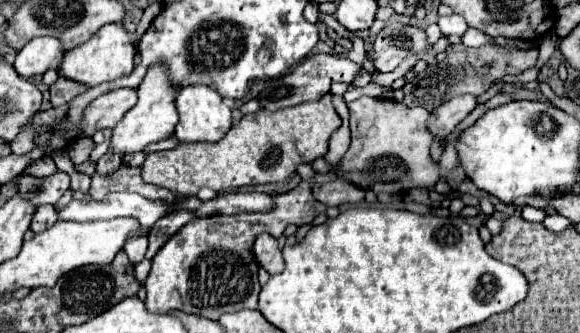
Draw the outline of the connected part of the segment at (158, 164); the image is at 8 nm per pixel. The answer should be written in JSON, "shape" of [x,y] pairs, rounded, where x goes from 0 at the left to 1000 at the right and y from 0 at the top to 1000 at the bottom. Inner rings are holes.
{"shape":[[[557,288],[547,306],[522,306],[505,324],[484,324],[474,336],[447,330],[440,342],[422,342],[402,384],[391,396],[384,426],[374,432],[309,432],[295,450],[260,456],[250,468],[243,498],[243,529],[250,547],[295,571],[302,589],[336,589],[347,565],[364,565],[371,577],[388,577],[416,559],[440,553],[484,553],[512,511],[522,486],[540,486],[564,462],[571,402],[588,378],[588,354],[574,324],[571,288]]]}

